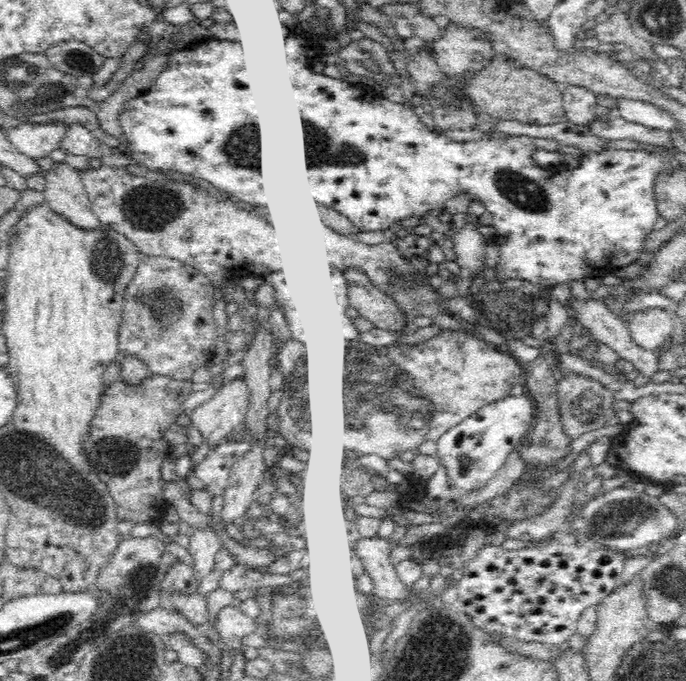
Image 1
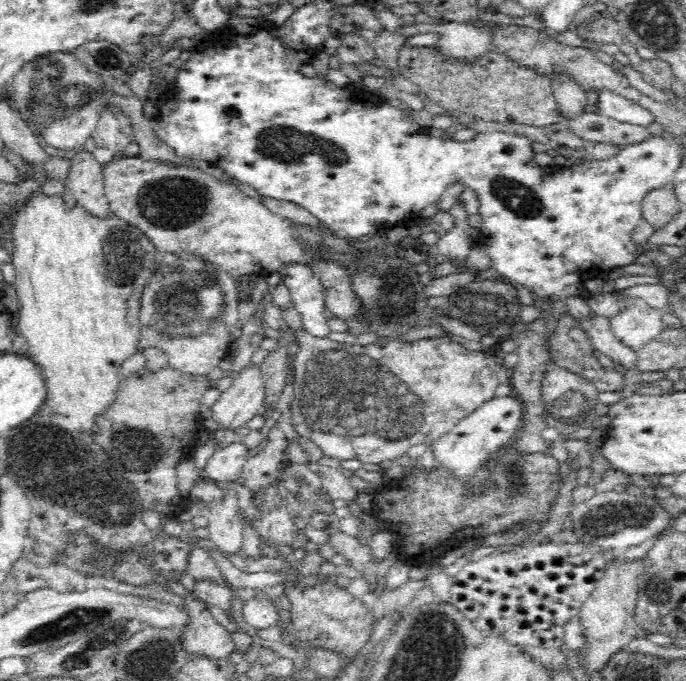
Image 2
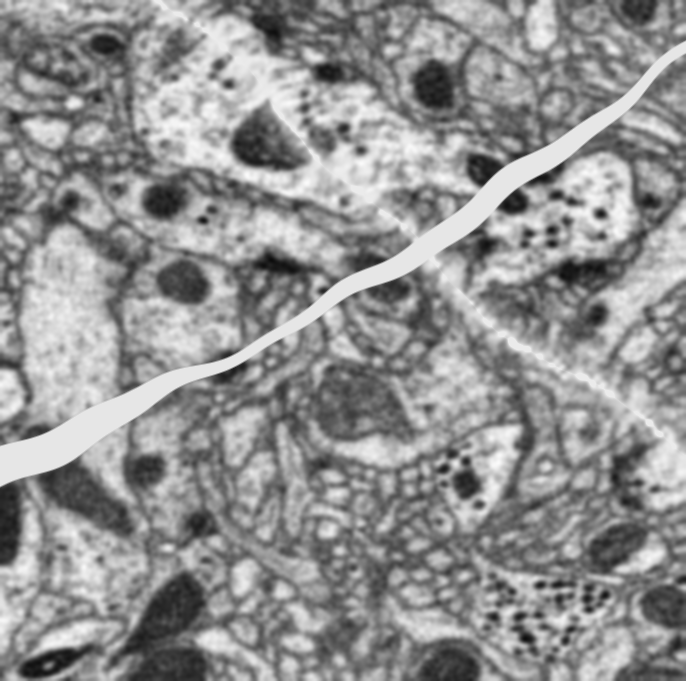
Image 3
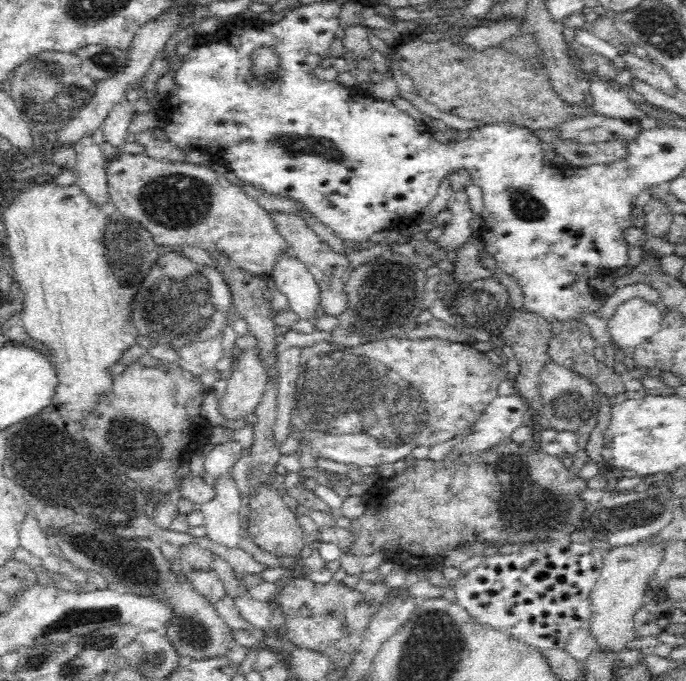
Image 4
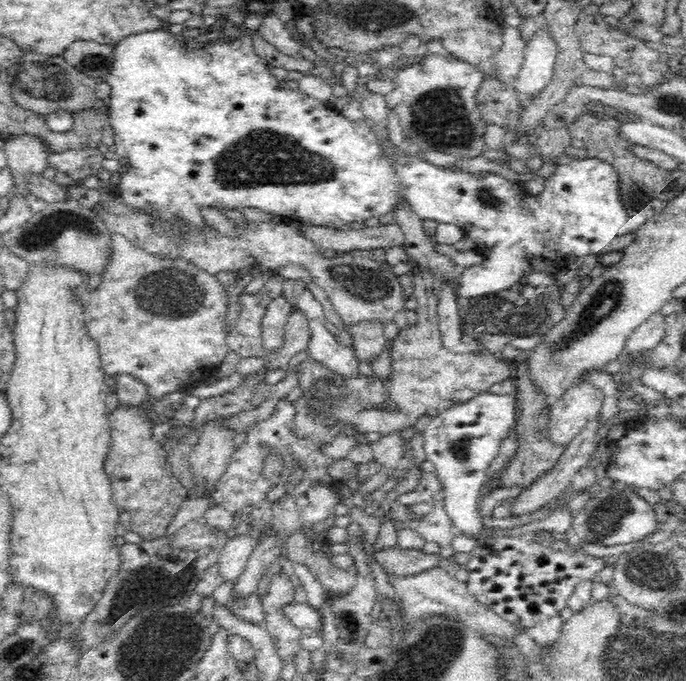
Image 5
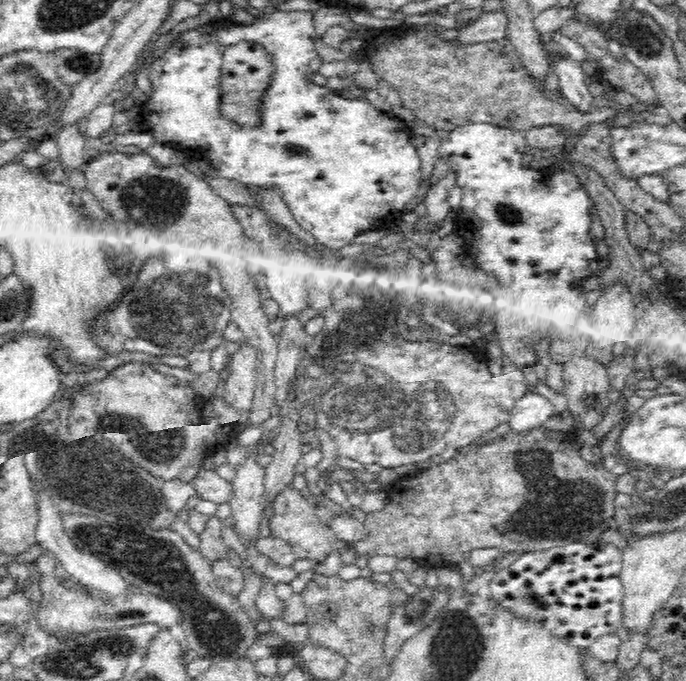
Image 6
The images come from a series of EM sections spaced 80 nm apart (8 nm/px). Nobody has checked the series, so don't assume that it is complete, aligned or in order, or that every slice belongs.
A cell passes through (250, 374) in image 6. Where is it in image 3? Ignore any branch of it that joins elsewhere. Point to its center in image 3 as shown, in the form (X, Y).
(239, 433)

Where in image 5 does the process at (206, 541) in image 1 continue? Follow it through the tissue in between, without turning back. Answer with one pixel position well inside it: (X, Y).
(232, 562)

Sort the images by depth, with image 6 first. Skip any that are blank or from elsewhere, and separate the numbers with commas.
6, 4, 2, 1, 3, 5

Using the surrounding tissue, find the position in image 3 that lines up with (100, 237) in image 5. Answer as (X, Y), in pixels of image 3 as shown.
(111, 221)

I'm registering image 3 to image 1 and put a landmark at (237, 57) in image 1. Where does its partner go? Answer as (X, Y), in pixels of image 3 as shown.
(239, 34)

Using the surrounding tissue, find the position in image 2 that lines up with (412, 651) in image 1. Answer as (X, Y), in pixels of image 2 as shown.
(404, 652)

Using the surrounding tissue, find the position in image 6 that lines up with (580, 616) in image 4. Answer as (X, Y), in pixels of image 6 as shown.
(603, 615)

